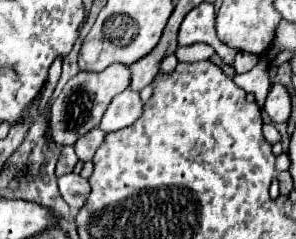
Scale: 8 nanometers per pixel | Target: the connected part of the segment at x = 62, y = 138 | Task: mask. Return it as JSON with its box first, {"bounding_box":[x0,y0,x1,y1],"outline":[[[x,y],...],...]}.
{"bounding_box":[50,64,130,146],"outline":[[[112,64],[104,72],[96,72],[96,74],[78,72],[76,76],[72,76],[50,106],[54,142],[58,146],[64,146],[64,144],[74,146],[80,136],[84,136],[86,132],[90,132],[92,128],[96,128],[100,124],[112,98],[116,94],[120,94],[122,90],[126,90],[128,86],[130,86],[130,68],[124,64]]]}

